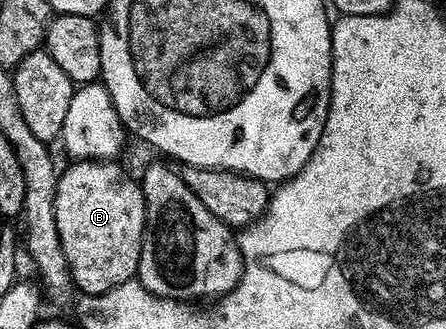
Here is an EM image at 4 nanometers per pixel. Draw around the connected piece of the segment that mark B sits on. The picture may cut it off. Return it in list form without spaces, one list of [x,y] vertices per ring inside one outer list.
[[[115,160],[72,161],[71,167],[59,174],[59,183],[55,186],[57,236],[71,269],[72,283],[85,294],[104,294],[109,288],[117,288],[117,284],[132,281],[139,268],[143,234],[147,231],[145,196],[140,179],[119,164]]]

